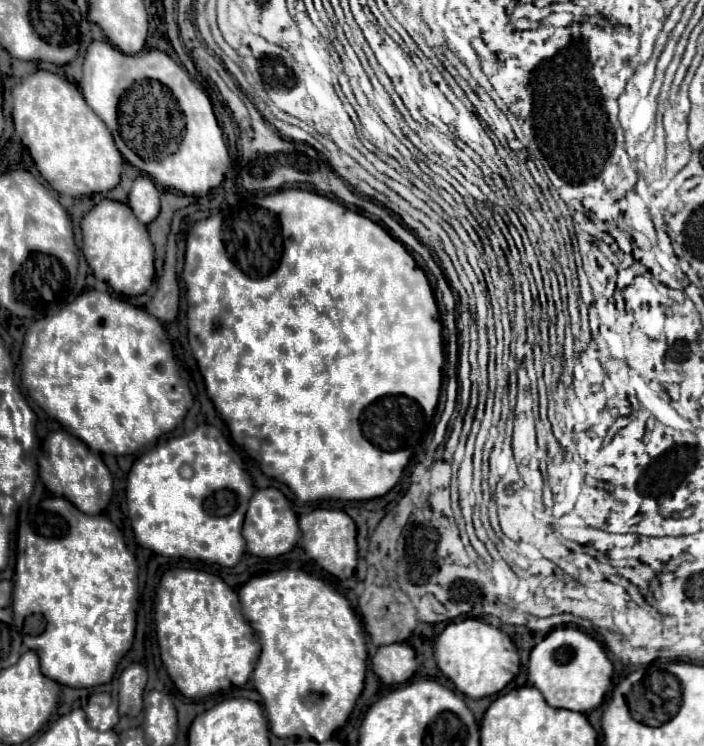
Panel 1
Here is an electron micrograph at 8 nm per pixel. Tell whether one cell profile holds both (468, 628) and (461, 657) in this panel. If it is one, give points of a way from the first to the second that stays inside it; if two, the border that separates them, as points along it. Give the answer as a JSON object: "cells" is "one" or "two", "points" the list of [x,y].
{"cells":"one","points":[[461,641]]}

